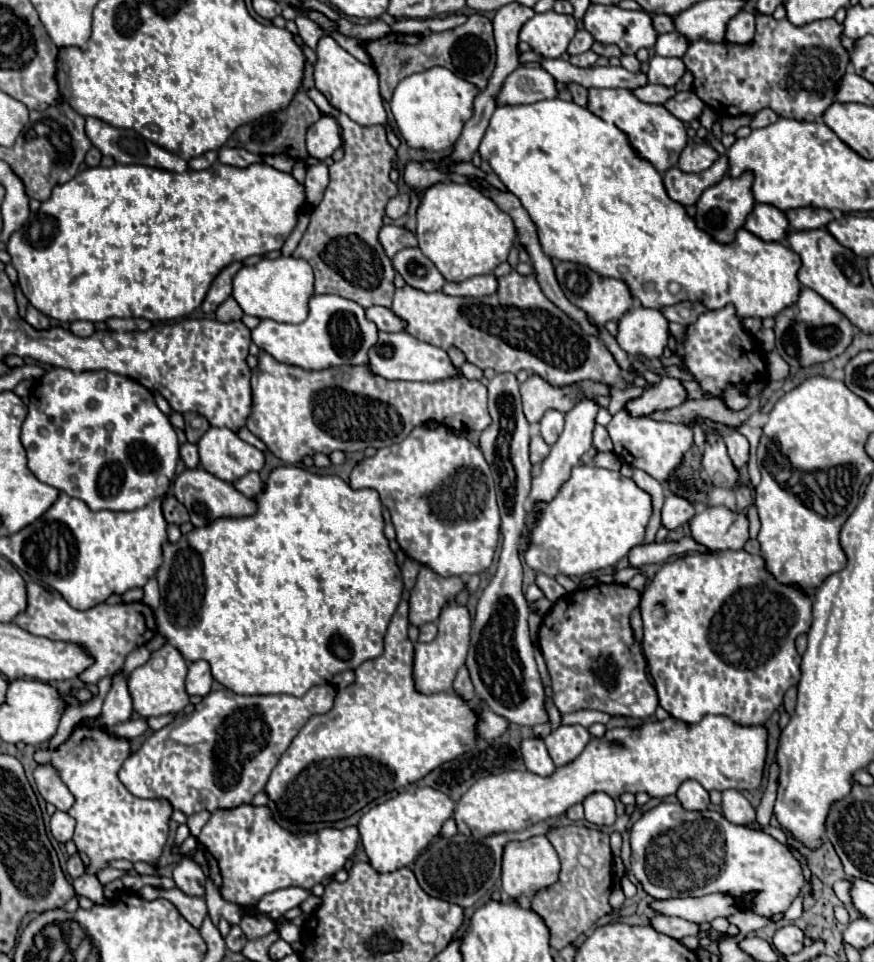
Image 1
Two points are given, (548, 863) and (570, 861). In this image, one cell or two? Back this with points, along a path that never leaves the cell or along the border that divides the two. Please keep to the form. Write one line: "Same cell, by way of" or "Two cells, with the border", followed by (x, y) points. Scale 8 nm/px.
Two cells, with the border (528, 901), (532, 899), (537, 890), (551, 886), (551, 884), (558, 880), (561, 869), (560, 860), (555, 852), (555, 848), (553, 848), (546, 835)

